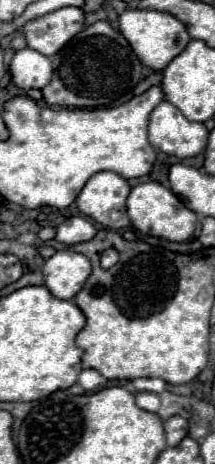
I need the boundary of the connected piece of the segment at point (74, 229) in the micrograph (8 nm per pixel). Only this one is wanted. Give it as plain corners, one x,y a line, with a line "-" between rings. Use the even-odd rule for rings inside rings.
71,216
71,218
67,218
65,222
61,222
57,226
55,240
61,242
61,244
71,246
71,244
77,244
77,242
91,240
95,236
95,232
97,230
95,230
95,226
93,226
93,222
89,218
85,218
85,216

